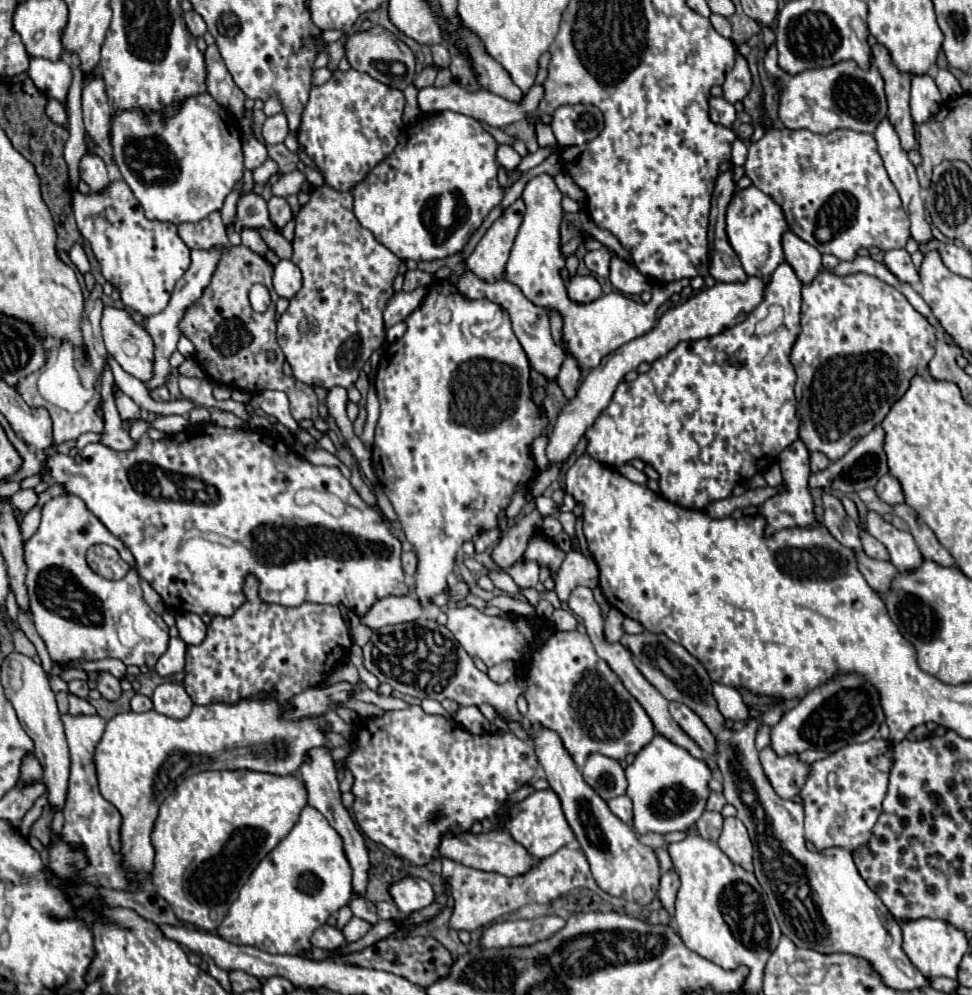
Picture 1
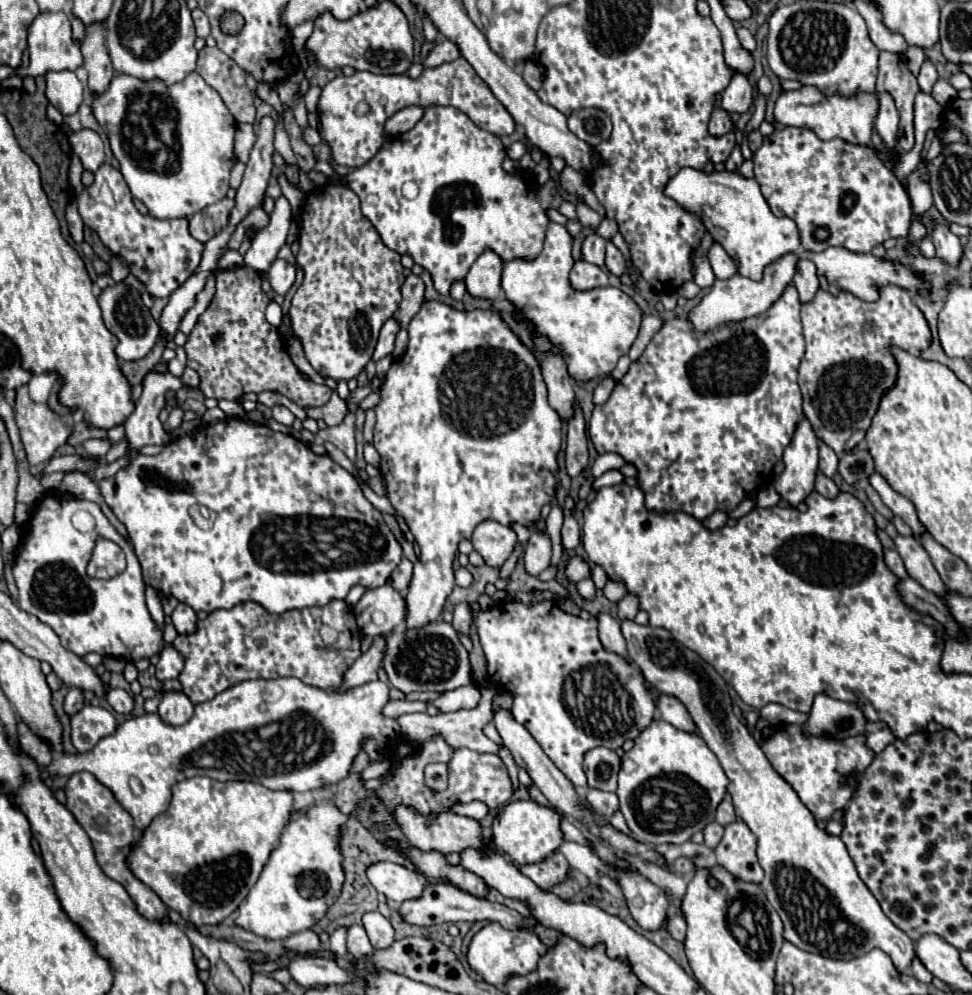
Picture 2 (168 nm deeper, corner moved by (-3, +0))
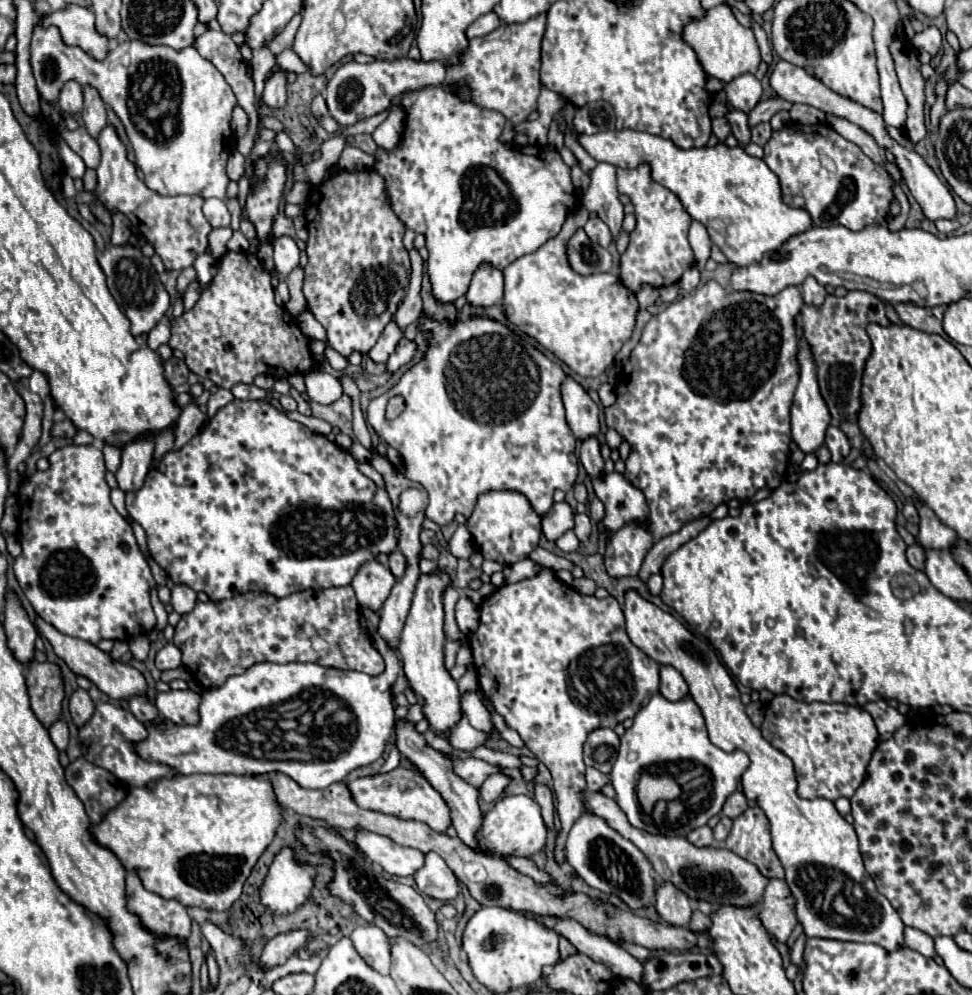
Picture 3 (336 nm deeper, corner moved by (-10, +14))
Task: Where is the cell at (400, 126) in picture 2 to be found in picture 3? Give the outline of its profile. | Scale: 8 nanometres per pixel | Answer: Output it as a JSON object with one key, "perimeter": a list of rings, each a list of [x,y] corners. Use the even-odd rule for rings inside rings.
{"perimeter":[[[381,112],[381,114],[377,114],[377,116],[371,116],[371,118],[367,118],[367,120],[357,122],[357,124],[351,126],[351,128],[347,128],[345,134],[347,134],[347,136],[355,136],[355,134],[361,134],[361,132],[373,132],[385,118],[387,118],[387,112]]]}

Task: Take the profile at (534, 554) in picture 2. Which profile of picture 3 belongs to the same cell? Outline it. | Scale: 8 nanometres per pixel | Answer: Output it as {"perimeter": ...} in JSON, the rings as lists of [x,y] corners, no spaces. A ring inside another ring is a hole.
{"perimeter":[[[557,502],[553,508],[543,516],[543,534],[547,540],[561,538],[567,530],[573,528],[575,512],[567,502]]]}

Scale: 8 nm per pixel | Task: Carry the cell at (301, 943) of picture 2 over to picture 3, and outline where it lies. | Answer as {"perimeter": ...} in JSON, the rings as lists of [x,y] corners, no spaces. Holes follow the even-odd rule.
{"perimeter":[[[293,930],[271,938],[259,956],[259,966],[275,968],[279,964],[285,964],[285,960],[289,960],[295,954],[295,950],[303,948],[305,938],[307,938],[305,930]]]}

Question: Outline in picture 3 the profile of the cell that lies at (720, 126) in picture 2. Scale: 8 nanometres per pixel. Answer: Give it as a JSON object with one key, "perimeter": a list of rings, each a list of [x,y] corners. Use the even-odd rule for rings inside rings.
{"perimeter":[[[715,118],[713,120],[713,134],[719,138],[719,142],[725,142],[725,138],[731,134],[729,122],[725,118]]]}

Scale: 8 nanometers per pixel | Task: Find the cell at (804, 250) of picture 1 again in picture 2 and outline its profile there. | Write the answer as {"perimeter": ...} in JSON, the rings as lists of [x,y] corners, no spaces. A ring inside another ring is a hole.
{"perimeter":[[[798,260],[798,262],[796,262],[794,284],[796,284],[796,288],[798,288],[800,302],[808,302],[808,300],[814,298],[818,286],[820,286],[814,262],[810,262],[810,260]]]}

